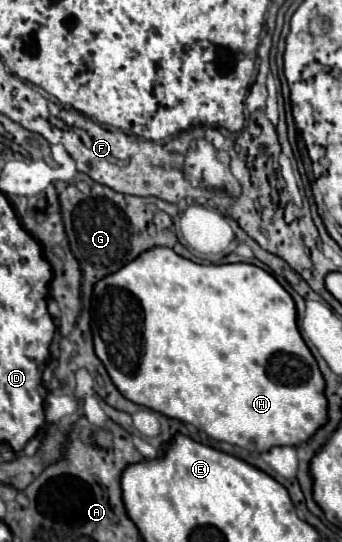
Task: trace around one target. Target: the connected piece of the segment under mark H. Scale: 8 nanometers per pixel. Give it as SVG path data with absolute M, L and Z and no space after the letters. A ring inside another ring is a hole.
M155 246L153 250L147 250L147 252L139 254L135 260L121 266L117 272L99 280L93 288L93 308L97 312L97 314L91 314L91 332L93 332L95 354L103 362L107 374L111 376L111 380L119 388L119 392L123 392L123 396L135 404L147 406L169 418L179 418L183 422L189 422L195 428L201 428L209 438L235 444L249 452L265 452L273 446L295 446L299 442L305 442L305 438L309 438L309 434L313 434L313 430L317 430L321 426L321 422L325 422L325 398L321 398L321 372L297 328L295 302L289 296L289 292L269 272L265 272L259 266L253 266L253 264L203 266L203 264L195 264L187 258L181 258L171 248ZM135 302L139 302L141 312L143 312L143 328L141 328L143 350L139 354L137 364L135 364Z

